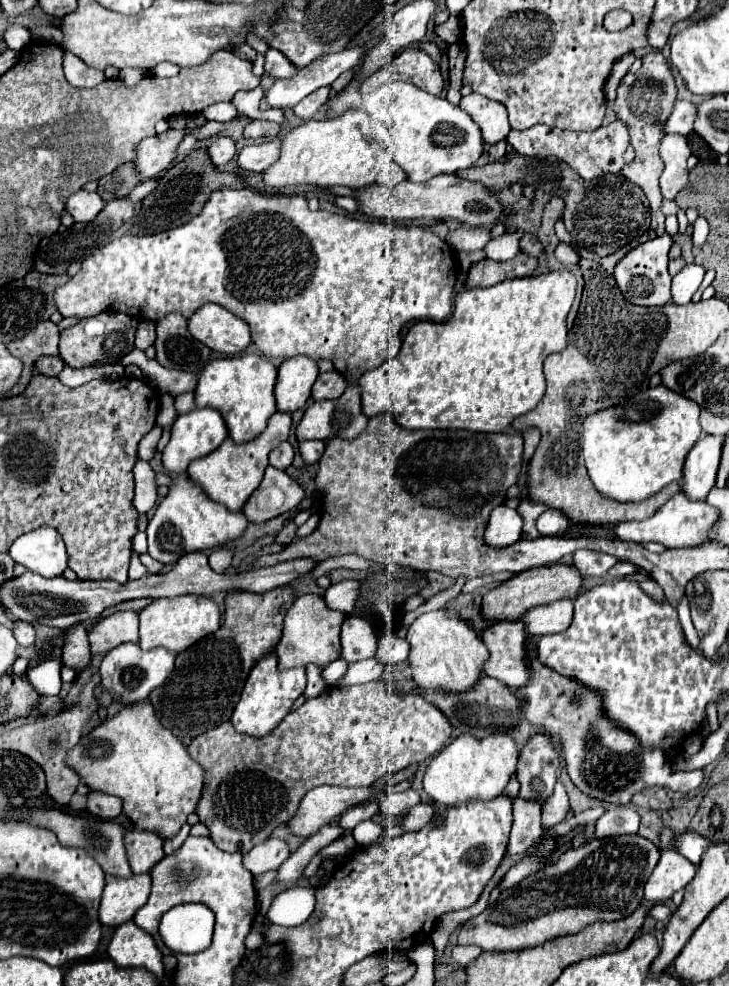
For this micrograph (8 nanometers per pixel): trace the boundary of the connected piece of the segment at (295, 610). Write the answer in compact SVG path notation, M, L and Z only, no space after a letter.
M302 595L298 597L284 617L282 639L278 641L274 653L278 657L280 669L290 667L306 667L310 663L324 667L340 657L340 625L344 621L344 613L328 609L320 595Z

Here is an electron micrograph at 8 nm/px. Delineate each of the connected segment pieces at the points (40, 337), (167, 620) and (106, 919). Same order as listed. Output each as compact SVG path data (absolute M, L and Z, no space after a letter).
M46 321L46 323L40 323L36 329L32 329L28 335L24 335L22 339L18 341L12 341L8 345L10 353L12 355L18 355L24 359L24 373L18 381L18 385L8 393L8 395L18 395L24 385L28 383L30 379L30 367L32 363L40 357L40 355L56 355L58 353L58 329L52 321Z
M182 595L182 597L162 597L154 599L144 611L140 611L140 647L144 651L154 647L164 647L170 653L180 653L192 647L198 639L218 631L220 609L210 597Z
M150 873L130 875L126 879L108 877L100 901L100 923L118 927L130 921L134 913L148 901L150 885Z

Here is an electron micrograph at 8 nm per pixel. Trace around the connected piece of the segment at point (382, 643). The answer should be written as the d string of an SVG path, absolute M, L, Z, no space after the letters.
M386 629L386 631L380 633L376 657L378 657L378 661L382 661L386 667L408 661L408 653L410 653L408 641L396 637L392 629Z

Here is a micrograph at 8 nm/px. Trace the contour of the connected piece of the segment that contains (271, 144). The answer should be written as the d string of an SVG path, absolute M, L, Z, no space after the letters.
M280 137L258 145L246 145L238 155L238 165L242 169L262 173L266 167L270 167L278 159L278 155L280 155Z

